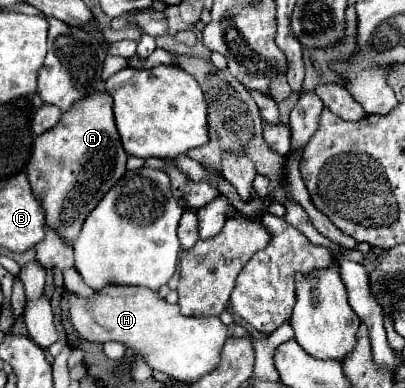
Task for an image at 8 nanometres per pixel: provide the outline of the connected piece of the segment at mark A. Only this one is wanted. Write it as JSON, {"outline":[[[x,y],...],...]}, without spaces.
{"outline":[[[107,92],[89,94],[73,110],[63,112],[57,126],[33,142],[33,154],[27,164],[31,188],[41,198],[47,226],[57,230],[67,242],[77,238],[87,214],[125,172],[127,154],[119,142],[111,104],[113,98]]]}

